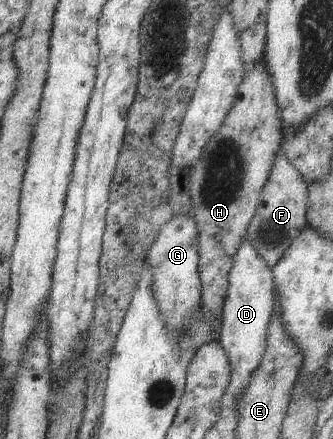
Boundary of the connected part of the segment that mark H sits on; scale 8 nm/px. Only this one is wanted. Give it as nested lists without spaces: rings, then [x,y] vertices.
[[[263,59],[255,69],[245,74],[243,84],[239,86],[239,96],[235,105],[228,113],[224,126],[210,141],[203,157],[194,163],[191,176],[190,196],[193,202],[193,219],[199,228],[200,274],[202,281],[202,304],[208,315],[222,317],[227,301],[229,274],[231,273],[235,256],[247,236],[248,227],[256,216],[263,200],[263,188],[271,177],[273,166],[281,153],[283,142],[282,111],[275,93],[275,84],[271,72]]]

